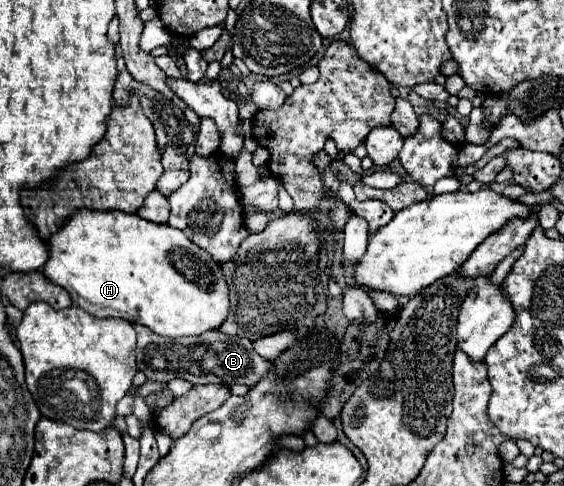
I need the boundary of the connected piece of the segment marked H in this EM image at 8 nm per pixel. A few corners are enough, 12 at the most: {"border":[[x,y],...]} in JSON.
{"border":[[75,212],[45,276],[99,318],[215,330],[211,254],[137,214]]}

